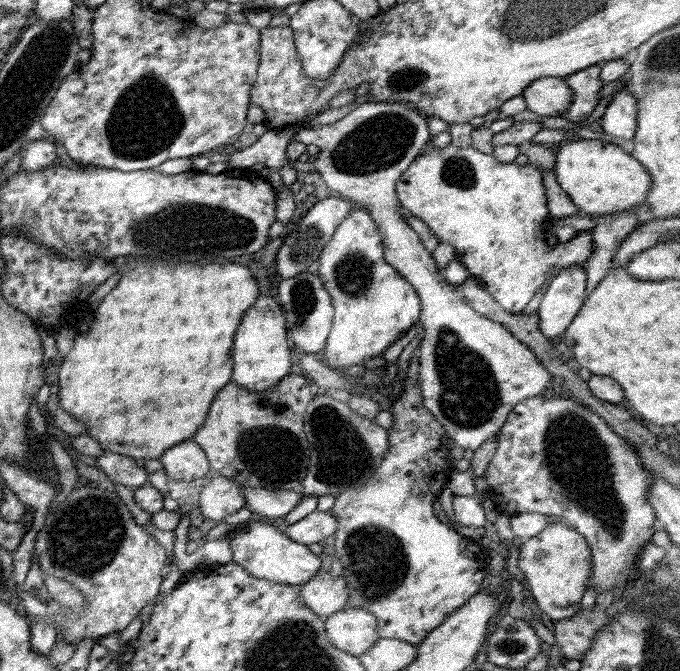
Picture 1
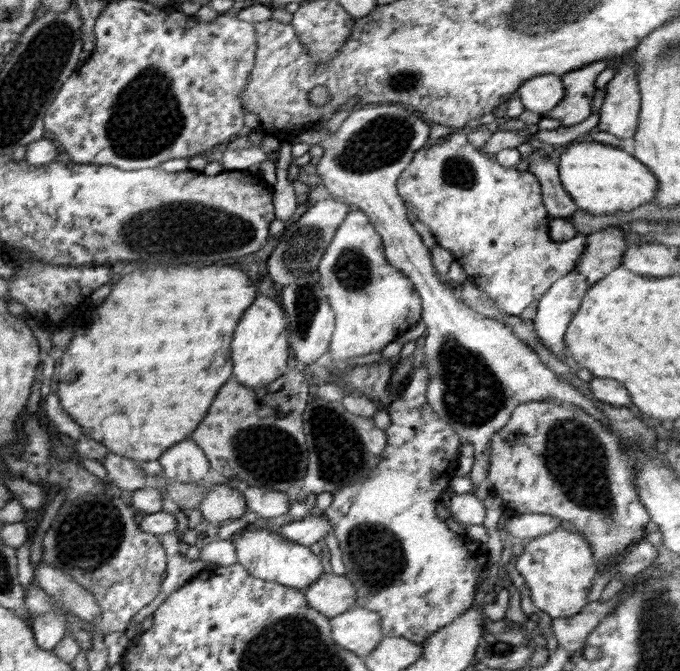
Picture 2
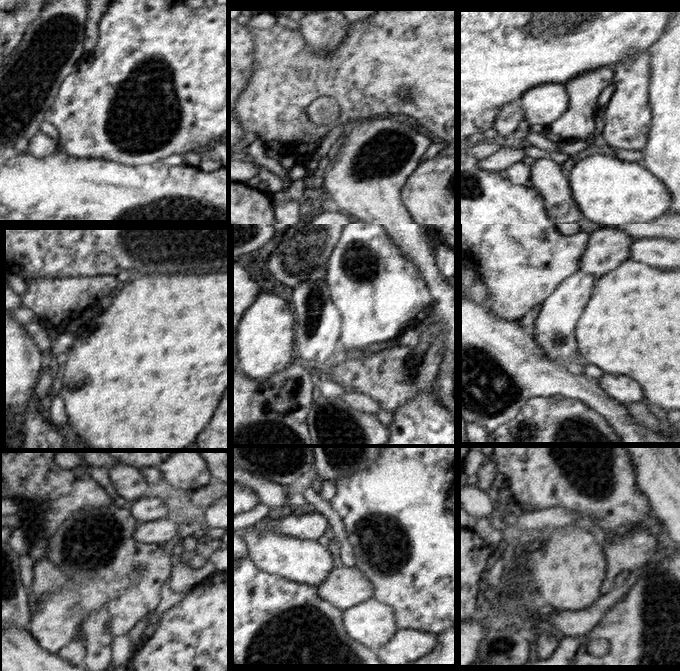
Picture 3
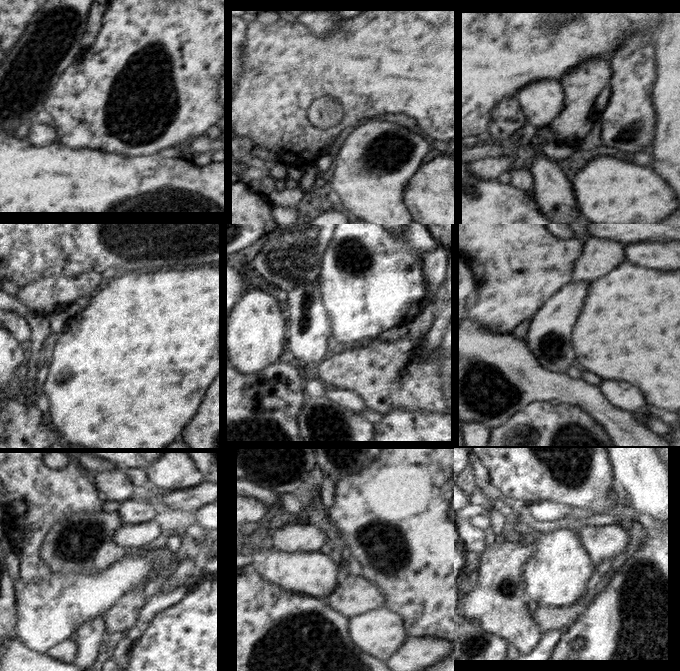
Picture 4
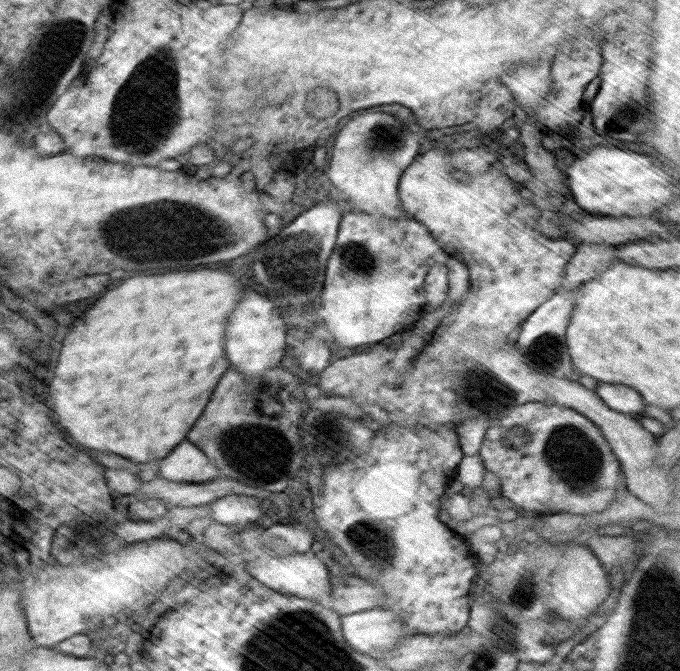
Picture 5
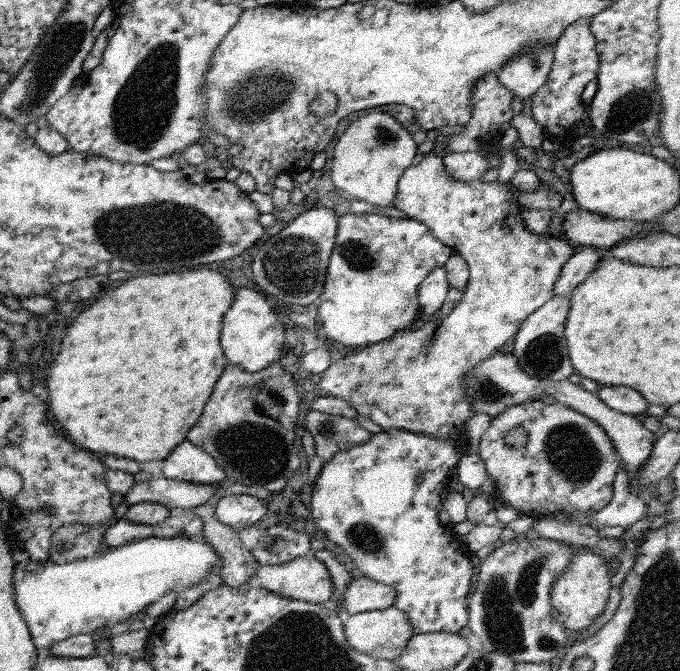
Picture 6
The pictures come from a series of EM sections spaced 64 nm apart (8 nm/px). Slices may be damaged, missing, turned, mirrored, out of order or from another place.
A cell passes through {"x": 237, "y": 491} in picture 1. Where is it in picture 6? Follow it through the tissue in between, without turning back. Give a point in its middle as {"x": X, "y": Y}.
{"x": 237, "y": 510}

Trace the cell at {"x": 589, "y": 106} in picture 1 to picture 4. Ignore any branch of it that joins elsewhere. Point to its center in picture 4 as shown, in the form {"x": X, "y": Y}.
{"x": 581, "y": 87}

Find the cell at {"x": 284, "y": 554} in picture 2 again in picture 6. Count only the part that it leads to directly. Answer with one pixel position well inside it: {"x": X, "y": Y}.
{"x": 305, "y": 578}

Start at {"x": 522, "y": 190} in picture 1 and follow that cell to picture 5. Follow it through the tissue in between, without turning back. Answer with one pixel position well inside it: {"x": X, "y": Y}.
{"x": 480, "y": 219}

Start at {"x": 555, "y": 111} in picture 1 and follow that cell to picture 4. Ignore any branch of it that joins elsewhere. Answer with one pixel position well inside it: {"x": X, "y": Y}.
{"x": 543, "y": 101}

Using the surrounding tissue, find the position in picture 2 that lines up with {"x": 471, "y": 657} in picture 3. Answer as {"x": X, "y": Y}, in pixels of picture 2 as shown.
{"x": 464, "y": 664}

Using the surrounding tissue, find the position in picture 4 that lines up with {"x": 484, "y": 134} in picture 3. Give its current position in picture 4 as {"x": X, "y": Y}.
{"x": 484, "y": 135}

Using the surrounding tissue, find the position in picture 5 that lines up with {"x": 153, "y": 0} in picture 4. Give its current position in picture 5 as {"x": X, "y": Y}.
{"x": 157, "y": 11}

